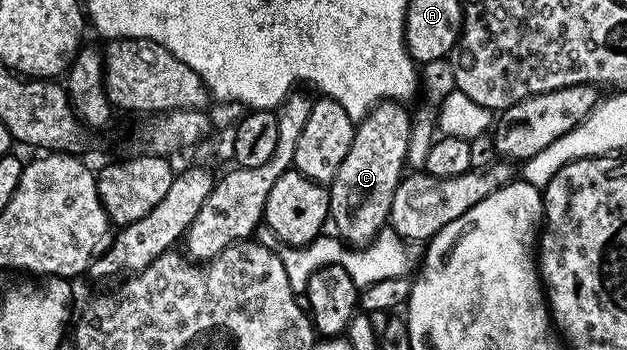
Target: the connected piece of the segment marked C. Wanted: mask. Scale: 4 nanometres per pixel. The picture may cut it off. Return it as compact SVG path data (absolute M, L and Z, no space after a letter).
M384 100L369 108L364 119L356 124L354 142L350 142L350 151L342 158L342 166L338 166L328 197L331 227L336 227L335 235L344 244L369 245L388 224L394 190L398 190L406 172L411 122L409 109L403 103Z

